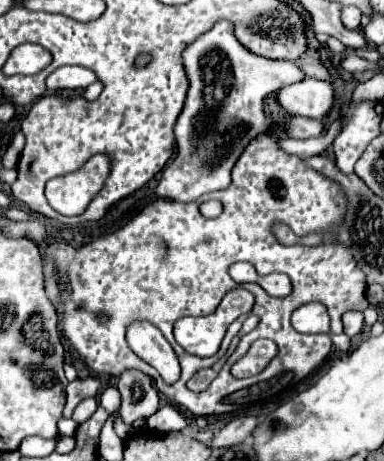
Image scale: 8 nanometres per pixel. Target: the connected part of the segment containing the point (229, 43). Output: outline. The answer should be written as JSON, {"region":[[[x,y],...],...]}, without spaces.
{"region":[[[219,21],[211,31],[203,33],[197,41],[193,41],[185,53],[183,53],[183,59],[185,59],[185,71],[187,71],[187,77],[191,81],[191,87],[189,87],[189,93],[187,93],[187,101],[185,101],[185,107],[183,107],[183,113],[179,115],[177,119],[177,125],[175,125],[175,137],[177,137],[177,157],[173,159],[173,163],[169,165],[169,169],[163,169],[163,175],[155,187],[155,195],[159,199],[173,199],[173,201],[197,201],[201,195],[205,193],[211,193],[211,191],[219,191],[219,189],[227,189],[229,183],[231,183],[231,169],[235,165],[235,161],[239,159],[241,151],[245,149],[245,145],[257,137],[259,133],[265,133],[267,131],[267,117],[263,113],[263,97],[271,95],[273,91],[281,89],[281,87],[287,87],[291,83],[299,83],[301,79],[305,79],[305,73],[293,63],[293,61],[271,61],[271,59],[265,59],[265,57],[259,57],[259,55],[253,55],[251,51],[247,51],[233,35],[233,25],[229,25],[227,21]]]}

